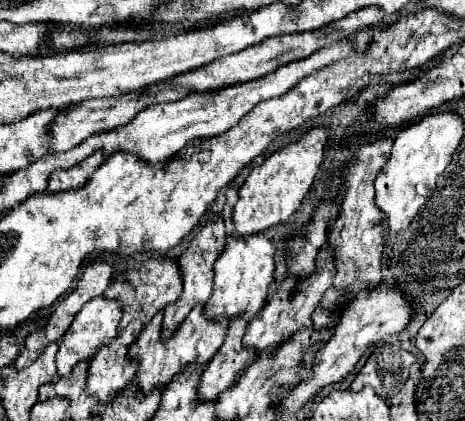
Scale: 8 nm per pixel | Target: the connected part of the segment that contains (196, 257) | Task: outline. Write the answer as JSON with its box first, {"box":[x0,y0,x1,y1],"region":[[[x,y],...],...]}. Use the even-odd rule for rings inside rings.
{"box":[161,214,225,344],"region":[[[211,214],[205,224],[191,236],[191,244],[189,248],[181,254],[179,258],[179,270],[181,270],[181,280],[183,280],[183,294],[181,300],[177,304],[171,304],[165,308],[163,312],[163,328],[161,328],[161,340],[163,344],[173,336],[173,332],[179,328],[179,324],[185,320],[185,316],[189,314],[189,310],[195,304],[205,304],[211,294],[213,294],[213,264],[215,260],[221,256],[221,252],[225,250],[225,226],[223,226],[223,218],[219,214]]]}

